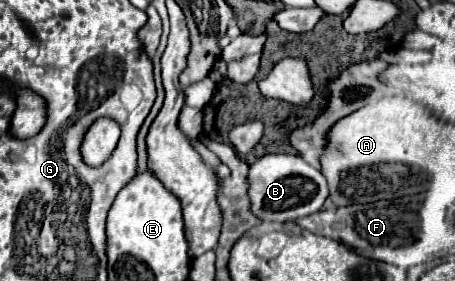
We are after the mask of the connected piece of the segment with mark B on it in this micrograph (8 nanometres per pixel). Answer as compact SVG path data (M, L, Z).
M298 155L260 157L256 163L250 165L246 181L248 181L250 211L260 221L278 221L278 223L296 221L300 217L316 213L328 195L326 179L322 179L322 173L304 163Z

